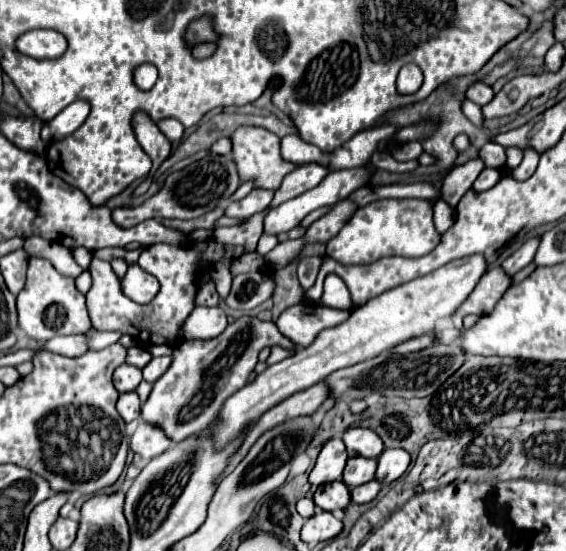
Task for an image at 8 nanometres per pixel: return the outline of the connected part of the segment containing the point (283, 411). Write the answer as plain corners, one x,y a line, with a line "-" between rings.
317,382
315,386
301,390
299,394
293,394
291,398
285,398
283,402
279,402
279,406
273,406
271,410
267,410
267,414
263,414
263,418
259,418
259,422
255,422
255,426
249,430
247,438
243,440
243,446
239,448
239,452
229,460
229,466
225,470
225,474
221,478
225,478
227,474
231,474
231,470
235,470
235,466
243,460
243,456
247,454
247,450
255,444
255,440
269,428
291,420
295,416
309,416
313,414
323,402
327,400
327,386
323,386
323,382

